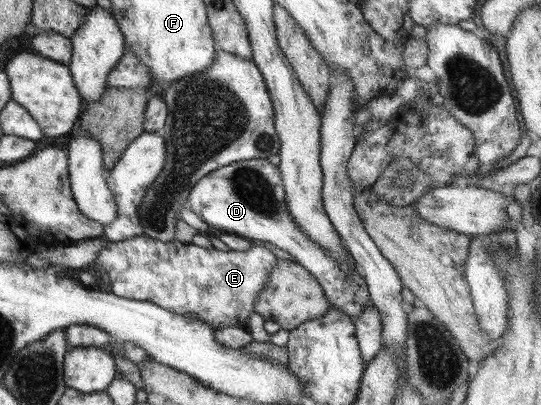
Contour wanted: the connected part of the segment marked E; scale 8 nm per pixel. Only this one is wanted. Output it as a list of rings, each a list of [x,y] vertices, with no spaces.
[[[136,236],[124,241],[110,242],[98,250],[96,261],[106,269],[112,293],[133,301],[150,301],[176,314],[192,314],[194,318],[208,322],[214,328],[239,327],[248,330],[248,316],[255,311],[254,303],[259,291],[266,286],[268,274],[276,262],[274,253],[262,244],[255,244],[246,251],[223,251],[182,243],[174,239],[168,243],[154,238]]]

